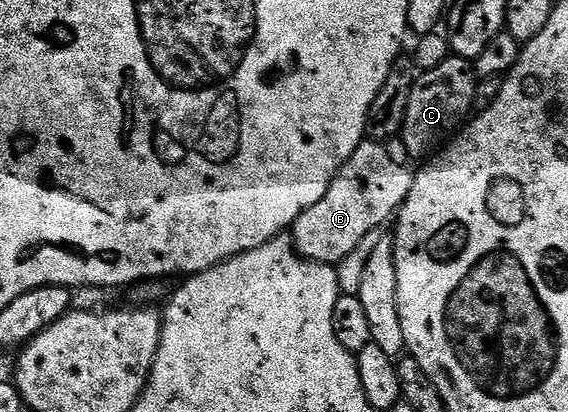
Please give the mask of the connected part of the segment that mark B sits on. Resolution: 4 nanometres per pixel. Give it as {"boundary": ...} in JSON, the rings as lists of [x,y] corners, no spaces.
{"boundary":[[[364,139],[356,151],[342,164],[332,179],[324,199],[312,203],[294,220],[292,240],[301,257],[316,263],[337,266],[352,254],[370,231],[382,229],[385,221],[395,216],[406,202],[414,182],[411,162],[401,140],[372,141]]]}

